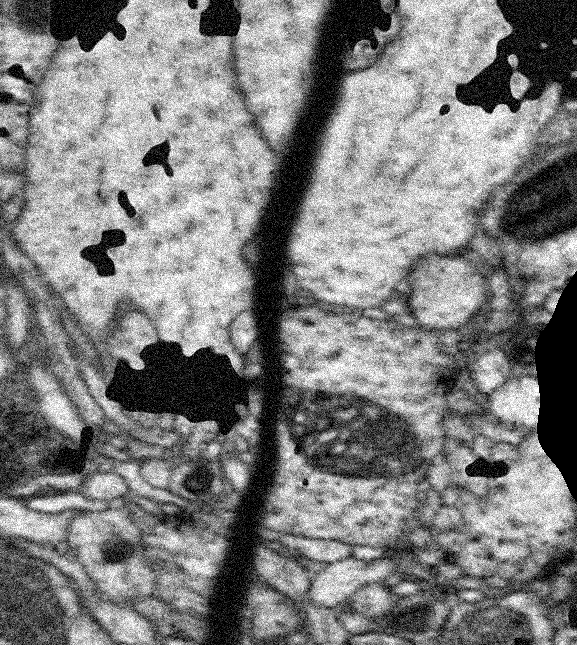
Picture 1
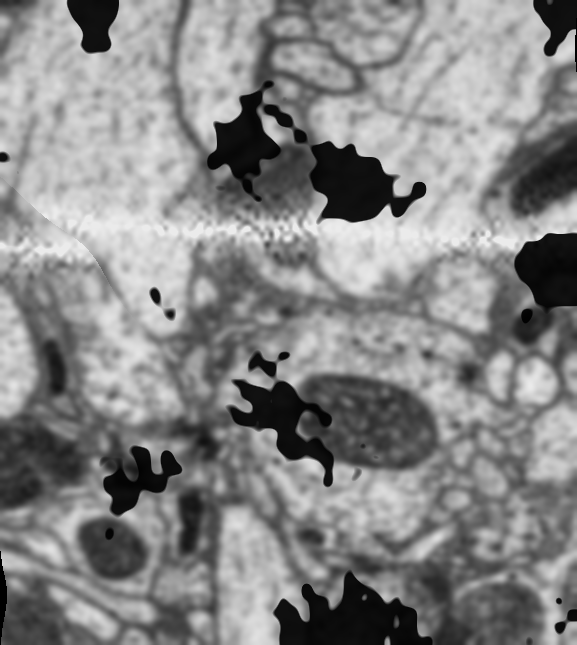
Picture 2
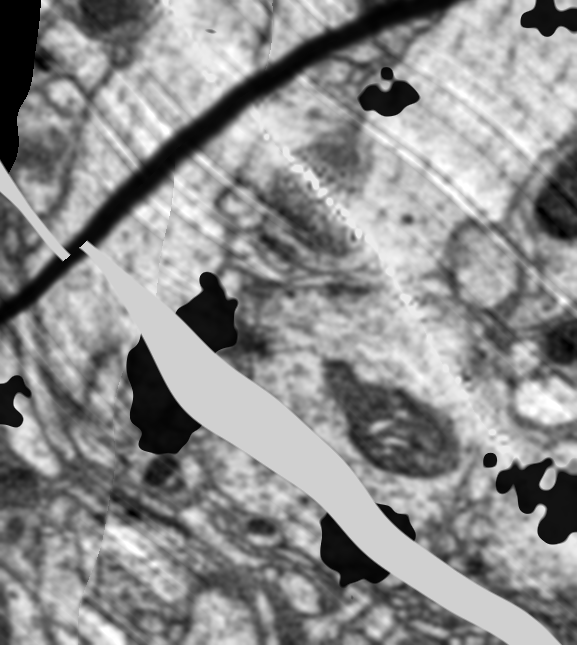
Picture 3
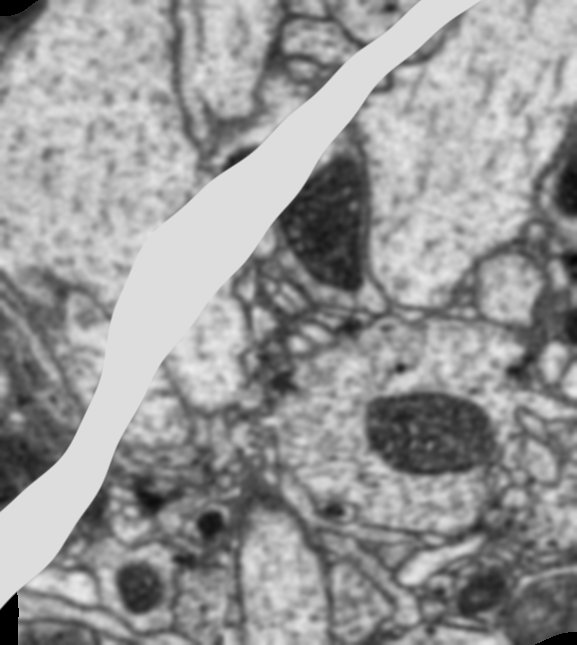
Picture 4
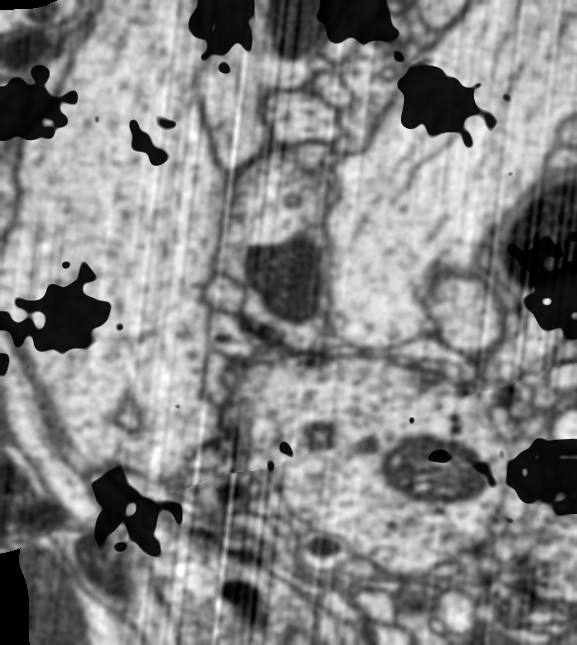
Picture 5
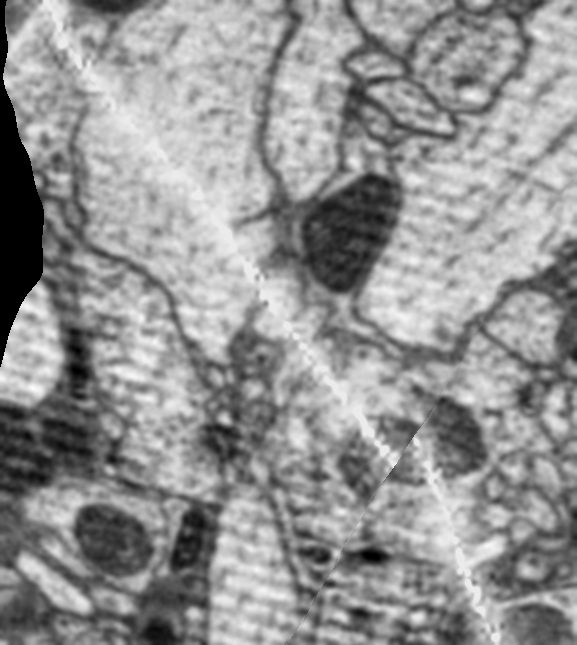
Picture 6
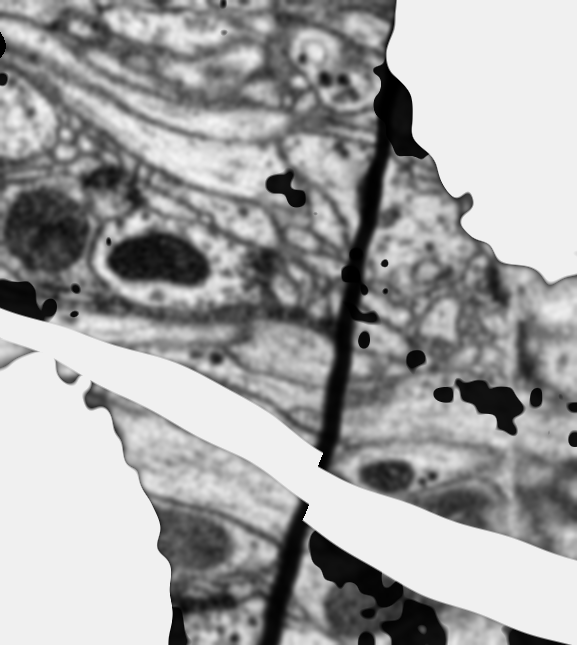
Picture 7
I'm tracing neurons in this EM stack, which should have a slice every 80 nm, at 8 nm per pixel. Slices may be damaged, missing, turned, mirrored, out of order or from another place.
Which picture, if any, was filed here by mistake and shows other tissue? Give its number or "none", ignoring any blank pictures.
7

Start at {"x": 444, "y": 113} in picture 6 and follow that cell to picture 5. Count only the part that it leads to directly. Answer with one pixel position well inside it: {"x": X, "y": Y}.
{"x": 299, "y": 117}

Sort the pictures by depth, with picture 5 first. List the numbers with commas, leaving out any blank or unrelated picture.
5, 3, 1, 4, 2, 6

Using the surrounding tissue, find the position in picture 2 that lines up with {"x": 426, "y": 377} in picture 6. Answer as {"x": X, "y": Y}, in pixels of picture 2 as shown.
{"x": 383, "y": 333}

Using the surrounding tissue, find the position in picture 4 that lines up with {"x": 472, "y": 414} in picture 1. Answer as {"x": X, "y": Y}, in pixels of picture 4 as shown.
{"x": 540, "y": 399}

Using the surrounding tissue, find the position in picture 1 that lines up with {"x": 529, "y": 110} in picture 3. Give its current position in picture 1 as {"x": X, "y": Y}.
{"x": 477, "y": 143}

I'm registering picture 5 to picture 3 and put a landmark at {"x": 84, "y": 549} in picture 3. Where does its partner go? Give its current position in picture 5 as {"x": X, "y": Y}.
{"x": 160, "y": 563}

